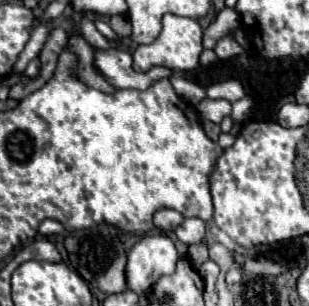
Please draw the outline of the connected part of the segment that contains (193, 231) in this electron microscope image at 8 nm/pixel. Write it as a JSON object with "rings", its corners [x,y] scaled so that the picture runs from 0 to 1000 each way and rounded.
{"rings":[[[602,712],[595,732],[570,752],[570,778],[602,804],[647,797],[667,778],[667,732],[634,712]]]}

